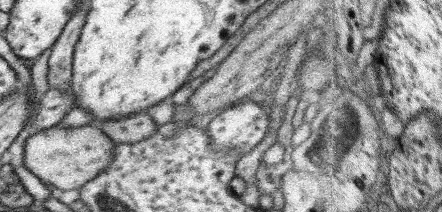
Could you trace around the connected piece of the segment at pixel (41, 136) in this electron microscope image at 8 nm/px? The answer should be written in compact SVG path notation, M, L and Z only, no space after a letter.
M89 124L76 128L56 125L32 132L24 141L22 164L43 183L52 184L60 190L79 189L91 181L114 159L112 149L116 143L102 132L99 125Z

